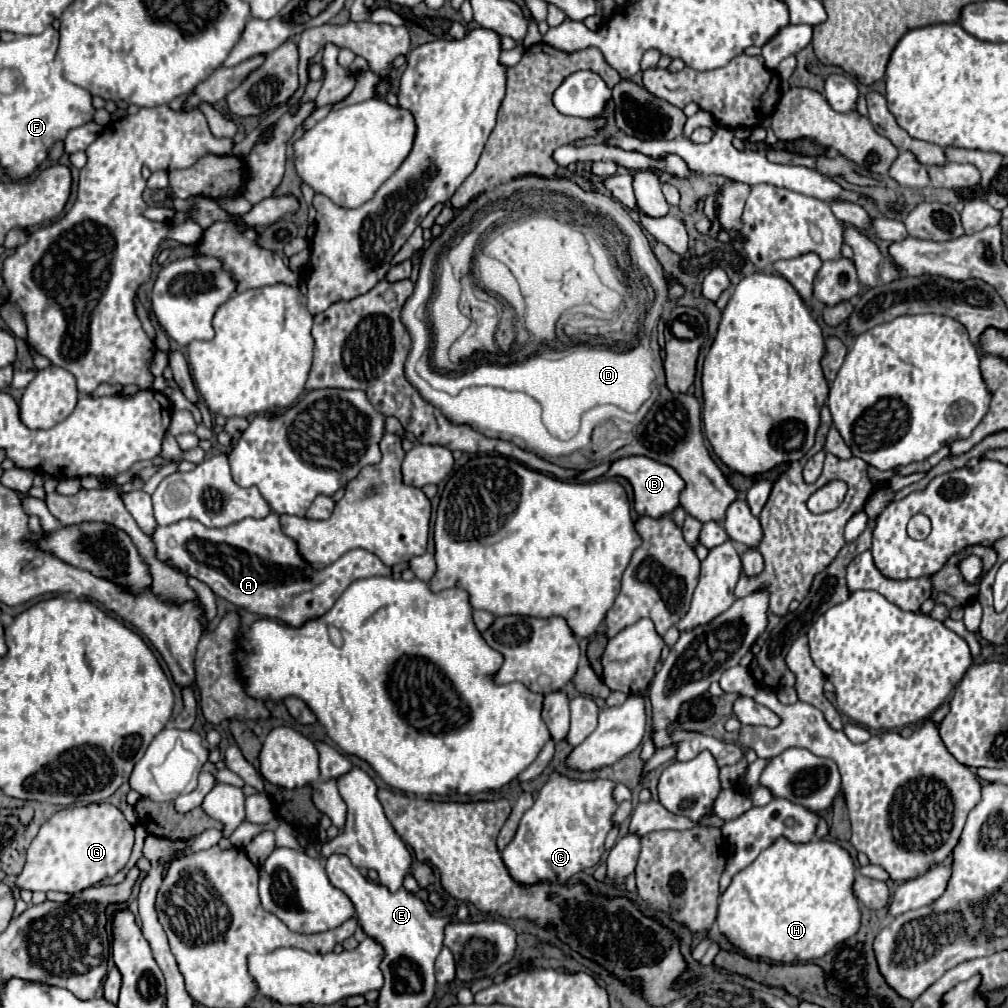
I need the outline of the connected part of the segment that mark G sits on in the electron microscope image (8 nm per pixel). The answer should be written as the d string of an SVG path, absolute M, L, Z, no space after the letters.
M88 804L82 808L66 808L42 824L38 836L28 848L28 860L22 874L16 878L18 890L58 890L82 892L106 876L122 870L134 846L134 826L124 814L108 804Z

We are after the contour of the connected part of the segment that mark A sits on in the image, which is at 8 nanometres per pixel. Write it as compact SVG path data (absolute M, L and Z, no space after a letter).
M276 512L260 520L246 518L226 528L206 528L198 520L180 520L170 526L156 526L150 540L162 564L202 580L216 596L238 608L280 618L292 628L300 628L308 620L324 616L354 580L390 576L390 568L362 548L346 552L322 570L312 570L300 558L296 542L282 532Z

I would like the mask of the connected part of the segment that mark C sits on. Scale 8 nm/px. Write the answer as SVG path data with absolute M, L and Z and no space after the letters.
M552 774L550 780L542 786L534 806L522 816L512 842L502 852L502 860L512 880L516 880L522 886L534 886L538 882L566 884L572 876L576 876L584 868L596 866L604 854L604 840L606 840L606 834L612 830L612 814L618 806L612 798L614 786L616 784L612 780L600 780L600 778L598 780L570 780L566 776Z

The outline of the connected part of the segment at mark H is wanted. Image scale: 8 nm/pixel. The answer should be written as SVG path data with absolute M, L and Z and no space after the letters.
M778 838L772 846L762 850L758 858L740 870L730 886L722 892L718 904L718 928L722 936L748 958L762 958L774 962L812 962L822 958L830 948L854 936L860 928L858 900L850 892L854 882L854 862L850 854L836 842L812 840L808 844L794 844Z

